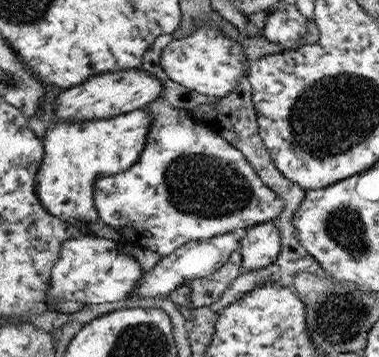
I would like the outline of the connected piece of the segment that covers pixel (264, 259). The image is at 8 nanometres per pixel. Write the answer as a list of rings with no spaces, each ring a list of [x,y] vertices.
[[[266,223],[248,227],[240,241],[240,247],[243,272],[274,265],[282,254],[282,240],[279,240],[278,227]]]

